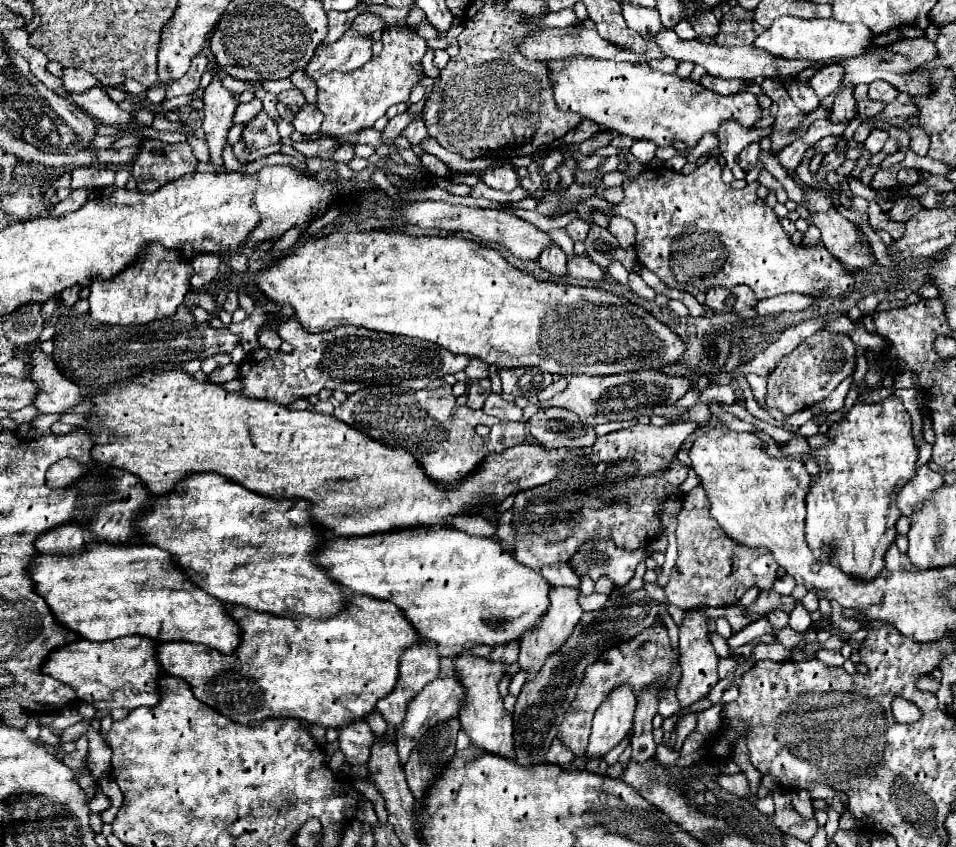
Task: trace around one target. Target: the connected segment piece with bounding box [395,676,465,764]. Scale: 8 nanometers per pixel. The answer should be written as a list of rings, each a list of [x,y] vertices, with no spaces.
[[[453,676],[453,678],[437,678],[433,682],[429,682],[429,686],[425,690],[421,690],[417,694],[417,698],[409,700],[407,704],[407,714],[405,714],[405,720],[397,726],[397,752],[399,752],[399,758],[401,758],[401,764],[405,764],[405,760],[409,758],[409,752],[417,746],[417,740],[437,722],[441,720],[449,720],[453,716],[459,714],[459,708],[465,700],[465,688],[461,688],[459,680]]]

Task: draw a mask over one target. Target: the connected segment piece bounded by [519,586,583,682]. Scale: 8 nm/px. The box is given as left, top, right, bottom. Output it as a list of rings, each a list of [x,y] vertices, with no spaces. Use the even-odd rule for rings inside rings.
[[[557,586],[549,590],[549,608],[545,612],[545,616],[529,630],[523,634],[521,638],[521,652],[519,652],[519,664],[521,668],[525,668],[529,672],[527,682],[533,680],[533,676],[537,676],[537,672],[541,670],[545,658],[555,652],[557,648],[561,648],[561,644],[565,644],[565,640],[569,640],[573,628],[577,626],[583,610],[577,602],[579,598],[579,590],[577,588],[565,588],[565,586]]]

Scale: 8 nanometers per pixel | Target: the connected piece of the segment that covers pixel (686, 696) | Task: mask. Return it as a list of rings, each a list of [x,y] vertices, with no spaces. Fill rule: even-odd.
[[[689,610],[685,614],[685,618],[679,626],[679,664],[681,667],[682,677],[677,684],[677,700],[681,708],[687,708],[691,704],[695,704],[697,700],[705,698],[711,688],[719,682],[719,674],[717,674],[717,662],[719,656],[713,650],[713,644],[709,640],[709,628],[707,624],[708,618],[701,610]]]

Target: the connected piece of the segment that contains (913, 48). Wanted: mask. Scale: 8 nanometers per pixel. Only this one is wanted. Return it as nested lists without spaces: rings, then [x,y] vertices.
[[[901,38],[891,44],[891,50],[897,54],[905,54],[913,64],[929,64],[937,58],[935,42],[927,38]]]

